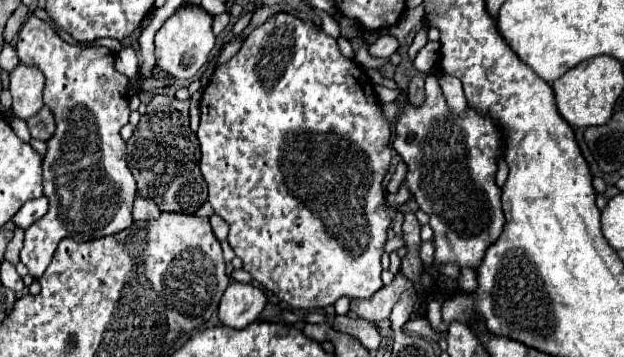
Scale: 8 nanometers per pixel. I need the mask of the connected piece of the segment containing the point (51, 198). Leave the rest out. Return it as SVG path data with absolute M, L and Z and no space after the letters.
M28 17L18 33L16 45L22 63L38 67L46 75L44 103L52 109L56 117L56 131L48 139L48 151L42 163L44 175L44 195L48 199L48 213L32 223L24 233L24 247L20 251L20 261L28 267L28 273L38 279L52 261L52 255L62 239L90 241L106 235L120 233L132 225L132 203L136 199L136 179L126 163L126 141L120 137L120 129L130 117L130 79L114 69L114 53L108 47L82 49L62 41L56 31L40 21L38 17Z

